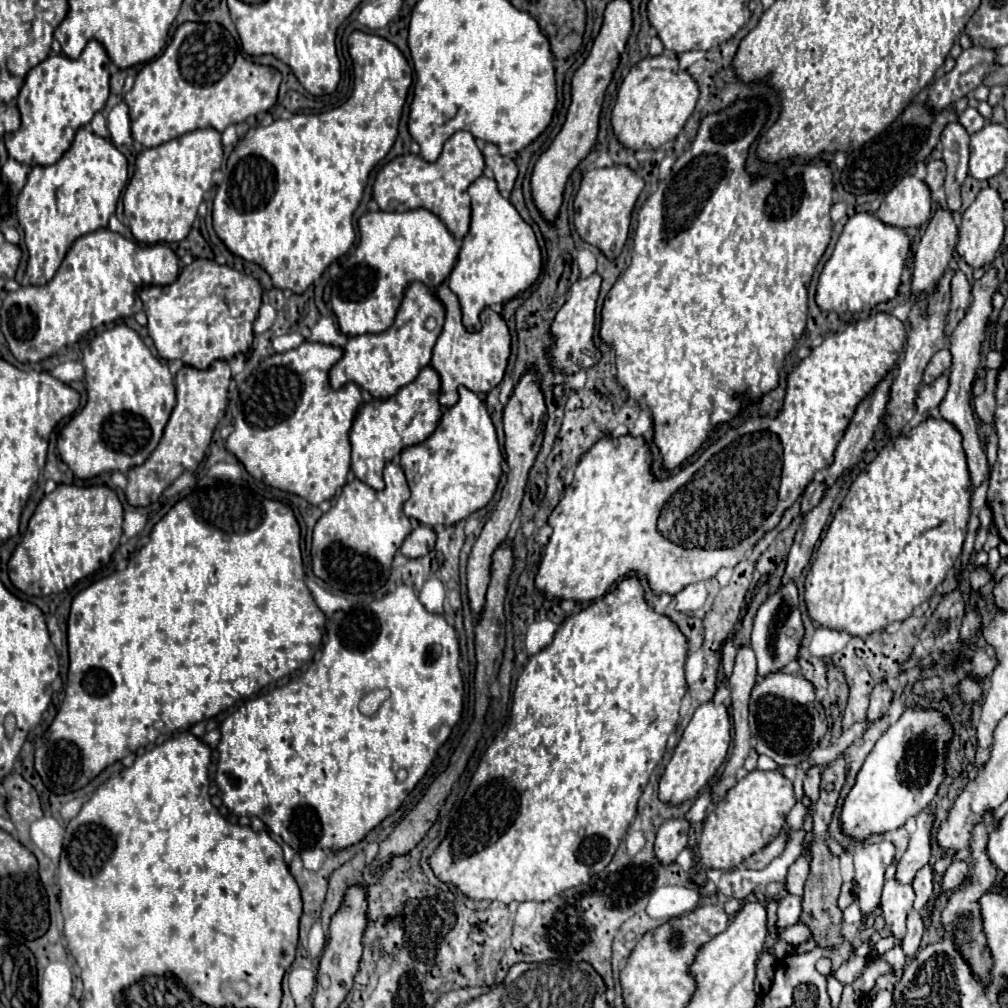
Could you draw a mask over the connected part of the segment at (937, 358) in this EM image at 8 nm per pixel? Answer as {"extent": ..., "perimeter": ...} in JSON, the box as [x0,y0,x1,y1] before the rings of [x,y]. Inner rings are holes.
{"extent":[922,350,952,384],"perimeter":[[[940,350],[934,354],[934,358],[930,360],[930,364],[926,366],[924,370],[924,378],[922,378],[922,384],[930,384],[932,380],[936,380],[938,376],[942,376],[944,372],[948,372],[952,366],[952,354],[950,350]]]}

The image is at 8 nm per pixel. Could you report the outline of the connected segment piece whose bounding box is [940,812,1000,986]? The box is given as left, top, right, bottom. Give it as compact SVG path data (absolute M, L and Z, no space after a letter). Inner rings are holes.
M984 812L984 816L980 816L980 820L974 824L972 828L972 874L970 878L956 890L950 894L946 906L940 910L940 926L944 930L944 936L950 938L956 944L956 950L960 952L960 956L964 956L964 960L968 960L968 966L972 968L972 972L976 972L976 976L980 976L980 982L984 986L988 986L990 974L992 972L992 956L988 956L988 940L984 936L982 930L982 916L980 916L980 896L984 896L984 892L992 892L996 888L996 866L992 864L992 860L988 860L988 852L986 852L986 844L988 844L988 836L990 832L994 832L1000 826L1000 820L994 818L994 812Z

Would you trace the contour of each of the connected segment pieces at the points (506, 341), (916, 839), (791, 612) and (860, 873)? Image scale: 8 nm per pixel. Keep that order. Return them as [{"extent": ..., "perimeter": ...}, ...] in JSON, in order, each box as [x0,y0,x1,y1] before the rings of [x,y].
[{"extent":[432,284,510,408],"perimeter":[[[442,284],[438,290],[434,290],[436,296],[446,306],[446,322],[442,328],[440,338],[436,340],[436,346],[432,350],[432,368],[440,374],[442,380],[442,392],[440,392],[440,404],[442,408],[452,408],[458,400],[458,388],[466,386],[468,390],[476,394],[488,394],[492,388],[496,388],[506,372],[508,358],[510,358],[510,332],[502,316],[486,308],[480,316],[482,330],[470,334],[462,324],[462,312],[460,304],[456,300],[456,294],[448,288],[448,284]]]},{"extent":[896,808,934,884],"perimeter":[[[932,808],[922,810],[916,816],[916,822],[918,822],[918,828],[910,838],[910,846],[908,846],[906,854],[902,856],[902,860],[898,862],[896,880],[902,884],[910,884],[914,880],[916,872],[920,868],[924,868],[924,864],[928,864],[932,858],[932,840],[930,840],[930,832],[932,832],[932,824],[934,824]]]},{"extent":[752,580,804,678],"perimeter":[[[790,580],[788,584],[782,584],[772,596],[768,596],[768,600],[758,608],[758,614],[754,618],[752,650],[758,658],[758,676],[764,678],[774,672],[780,672],[784,666],[796,660],[802,638],[804,638],[804,624],[802,624],[802,614],[800,614],[798,588],[794,580]]]},{"extent":[854,842,896,918],"perimeter":[[[892,842],[866,844],[854,852],[854,894],[862,910],[862,918],[868,918],[880,906],[880,892],[884,884],[884,872],[894,862],[896,848]]]}]

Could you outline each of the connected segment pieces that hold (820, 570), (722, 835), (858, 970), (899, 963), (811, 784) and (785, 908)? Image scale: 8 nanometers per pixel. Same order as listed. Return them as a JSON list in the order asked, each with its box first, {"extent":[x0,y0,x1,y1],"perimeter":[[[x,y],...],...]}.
[{"extent":[804,418,972,640],"perimeter":[[[926,418],[916,428],[910,428],[904,436],[888,442],[878,452],[878,456],[866,466],[864,474],[858,474],[856,480],[850,484],[842,506],[834,514],[834,518],[832,518],[832,522],[830,522],[830,526],[828,526],[824,538],[822,538],[822,544],[816,550],[816,558],[814,558],[814,562],[810,566],[810,572],[806,576],[806,592],[804,592],[804,600],[806,600],[806,608],[808,608],[810,618],[814,622],[818,622],[820,626],[850,632],[852,638],[868,638],[868,636],[871,638],[872,636],[872,640],[886,640],[886,636],[892,636],[892,634],[884,633],[881,639],[876,639],[876,637],[873,637],[873,633],[884,630],[888,624],[892,624],[896,620],[902,622],[908,616],[912,616],[914,608],[924,604],[936,592],[936,586],[944,582],[946,574],[958,562],[958,556],[962,552],[962,542],[966,538],[966,522],[970,518],[970,494],[972,494],[972,482],[970,482],[970,476],[968,476],[964,450],[962,450],[962,444],[960,444],[960,432],[956,432],[956,426],[948,424],[948,420],[944,420],[944,418]]]},{"extent":[698,770,794,870],"perimeter":[[[752,770],[742,780],[732,786],[724,800],[720,800],[712,814],[706,816],[700,838],[698,838],[698,858],[704,868],[718,868],[718,870],[736,870],[748,856],[760,852],[768,840],[764,838],[762,830],[766,826],[774,828],[772,838],[776,838],[786,822],[788,812],[794,808],[794,788],[782,772],[762,772]]]},{"extent":[834,956,868,985],"perimeter":[[[853,956],[845,962],[836,972],[834,977],[843,985],[852,985],[868,967],[866,957]]]},{"extent":[882,946,906,972],"perimeter":[[[894,946],[894,948],[892,948],[890,952],[886,952],[882,958],[884,958],[886,962],[890,962],[896,972],[900,972],[900,970],[904,968],[904,962],[906,962],[906,956],[904,956],[904,952],[902,952],[900,946]]]},{"extent":[804,766,820,800],"perimeter":[[[810,766],[804,776],[804,792],[812,800],[818,798],[818,786],[820,786],[820,766]]]},{"extent":[778,894,802,928],"perimeter":[[[784,894],[780,904],[778,904],[778,926],[780,928],[788,928],[800,922],[800,900],[802,896],[792,896],[792,894]]]}]

